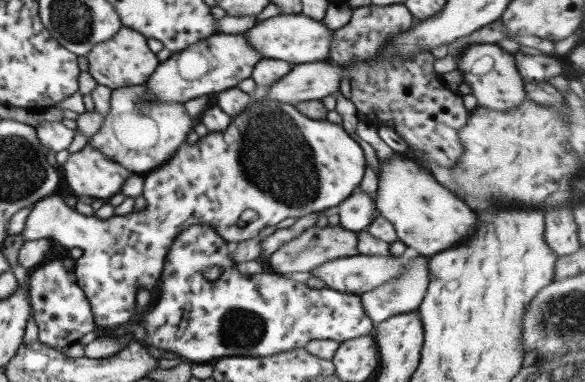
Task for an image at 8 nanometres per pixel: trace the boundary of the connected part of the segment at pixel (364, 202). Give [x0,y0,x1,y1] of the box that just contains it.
[338,192,381,233]

